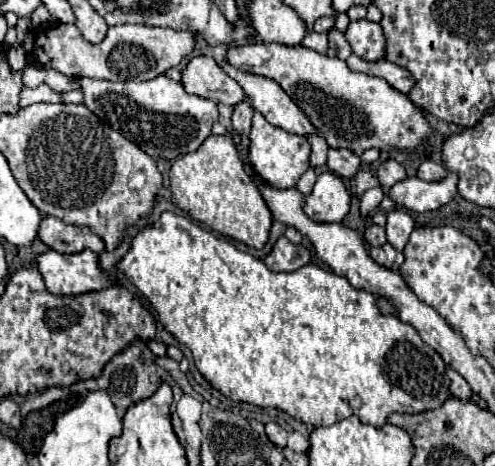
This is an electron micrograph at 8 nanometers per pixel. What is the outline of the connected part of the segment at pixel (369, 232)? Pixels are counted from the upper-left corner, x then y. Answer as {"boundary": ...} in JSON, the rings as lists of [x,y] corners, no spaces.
{"boundary":[[[377,224],[369,226],[369,228],[365,230],[365,240],[367,240],[369,246],[381,246],[381,244],[385,244],[385,242],[387,242],[387,238],[385,238],[385,228],[381,228],[381,226],[377,226]]]}

